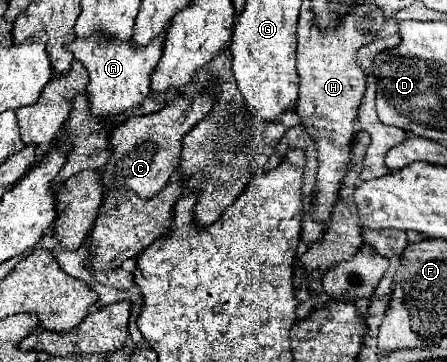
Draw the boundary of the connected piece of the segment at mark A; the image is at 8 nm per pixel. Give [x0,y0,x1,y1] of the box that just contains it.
[68,32,166,118]

